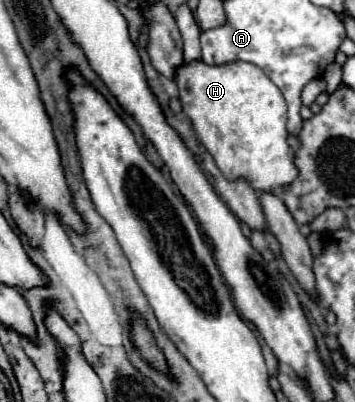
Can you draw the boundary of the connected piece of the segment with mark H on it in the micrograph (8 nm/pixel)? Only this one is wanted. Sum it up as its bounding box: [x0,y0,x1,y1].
[176,59,298,191]

